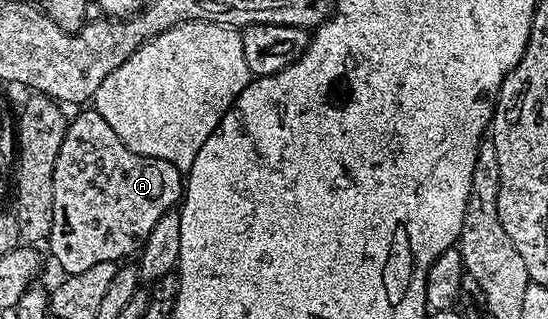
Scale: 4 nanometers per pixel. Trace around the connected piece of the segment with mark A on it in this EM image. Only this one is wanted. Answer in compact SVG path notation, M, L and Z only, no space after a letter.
M84 110L88 112L84 112L81 116L72 116L68 129L66 130L66 134L62 138L62 150L58 150L58 158L54 162L54 214L56 215L56 221L54 222L54 226L50 230L50 234L48 235L48 239L46 241L46 248L49 248L52 251L52 256L56 259L56 264L61 268L61 273L67 274L69 276L73 276L74 274L82 274L82 270L87 270L88 267L96 265L97 262L110 262L111 260L115 260L117 262L123 261L125 258L123 256L128 256L131 254L139 253L140 248L146 242L146 238L150 234L150 230L154 230L154 225L158 222L158 218L162 218L162 214L164 212L171 212L173 209L177 207L181 203L182 193L184 190L184 180L182 179L182 174L178 169L171 164L170 162L162 162L158 158L150 158L149 156L143 156L142 154L134 154L126 147L126 145L122 142L122 138L118 138L118 134L114 134L114 130L110 130L109 124L106 122L106 118L102 118L102 114L98 114L95 110Z

